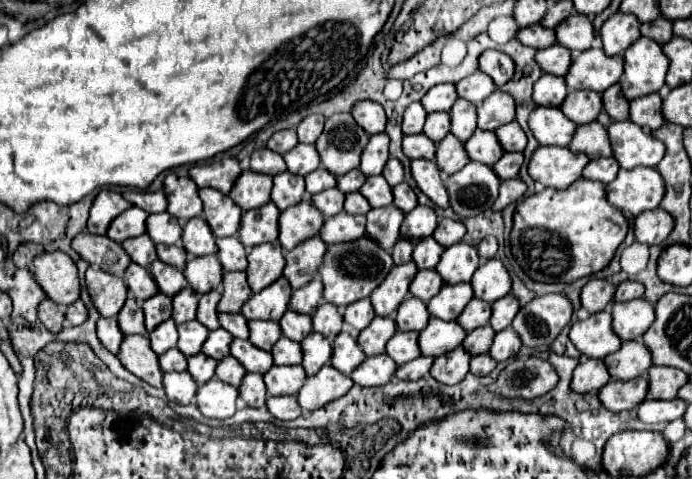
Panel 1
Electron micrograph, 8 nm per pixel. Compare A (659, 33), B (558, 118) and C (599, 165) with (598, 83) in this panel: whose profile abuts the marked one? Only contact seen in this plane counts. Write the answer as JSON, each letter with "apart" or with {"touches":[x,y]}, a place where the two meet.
{"A":"apart","B":"apart","C":"apart"}

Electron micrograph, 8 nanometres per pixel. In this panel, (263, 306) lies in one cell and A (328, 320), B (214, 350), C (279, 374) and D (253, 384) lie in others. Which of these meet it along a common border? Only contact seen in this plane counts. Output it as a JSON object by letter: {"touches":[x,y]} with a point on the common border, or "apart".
{"A":"apart","B":"apart","C":"apart","D":"apart"}

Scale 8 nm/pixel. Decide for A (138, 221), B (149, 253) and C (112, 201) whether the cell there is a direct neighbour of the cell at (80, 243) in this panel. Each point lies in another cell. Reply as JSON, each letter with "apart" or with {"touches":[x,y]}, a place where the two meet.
{"A":{"touches":[112,238]},"B":{"touches":[125,251]},"C":{"touches":[95,233]}}

